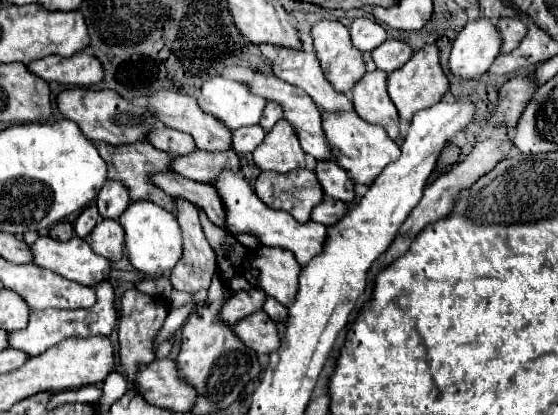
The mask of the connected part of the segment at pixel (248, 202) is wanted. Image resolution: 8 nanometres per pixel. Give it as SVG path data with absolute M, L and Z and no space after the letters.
M229 171L221 173L219 179L215 181L215 189L219 191L219 195L221 195L223 203L225 203L227 225L229 225L231 231L235 231L235 233L251 233L251 235L255 235L259 239L259 243L263 243L267 247L281 247L281 249L293 251L295 259L301 265L307 265L323 249L323 243L327 239L325 237L327 235L327 227L325 225L319 225L315 221L309 221L309 223L301 225L289 213L269 209L253 193L253 189L249 187L249 183L247 183L243 173L229 173Z

